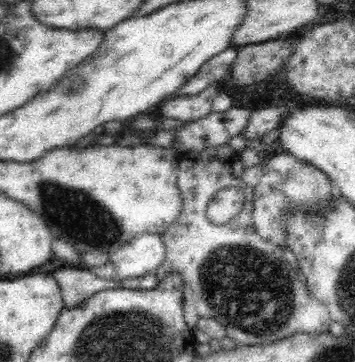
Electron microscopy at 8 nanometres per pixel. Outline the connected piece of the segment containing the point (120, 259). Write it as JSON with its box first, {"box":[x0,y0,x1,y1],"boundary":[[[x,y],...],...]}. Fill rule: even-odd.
{"box":[91,233,166,280],"boundary":[[[142,233],[108,255],[108,261],[91,272],[104,279],[121,280],[154,273],[165,260],[166,249],[161,234]]]}

